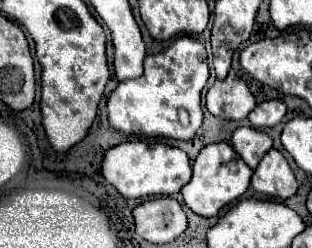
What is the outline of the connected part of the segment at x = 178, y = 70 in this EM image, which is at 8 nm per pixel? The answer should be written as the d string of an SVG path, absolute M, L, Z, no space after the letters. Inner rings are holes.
M182 36L168 50L156 56L146 56L144 74L140 78L118 84L108 98L108 120L124 134L190 140L202 124L200 92L204 90L208 76L208 54L204 44ZM178 108L186 108L190 114L190 124L186 128L178 120Z

